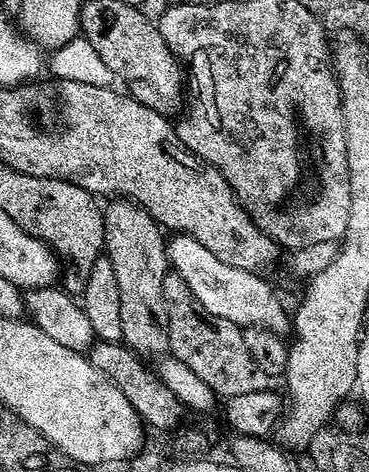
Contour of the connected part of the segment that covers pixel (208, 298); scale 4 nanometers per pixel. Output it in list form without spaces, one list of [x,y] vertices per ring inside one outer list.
[[[182,234],[172,235],[167,240],[167,258],[185,286],[193,290],[193,298],[197,298],[209,314],[217,314],[217,318],[225,318],[240,326],[255,325],[280,334],[286,333],[286,328],[288,331],[289,312],[279,305],[274,290],[262,280],[259,272],[229,266],[229,262],[221,262],[221,258],[205,250],[197,238]]]

